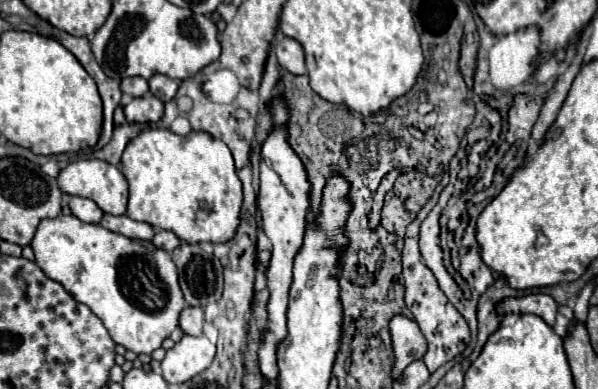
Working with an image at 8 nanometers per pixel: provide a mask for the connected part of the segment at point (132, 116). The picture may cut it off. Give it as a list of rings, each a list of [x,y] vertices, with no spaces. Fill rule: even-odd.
[[[148,93],[144,97],[136,97],[130,105],[126,105],[124,115],[130,123],[158,123],[164,115],[164,103],[152,93]]]

